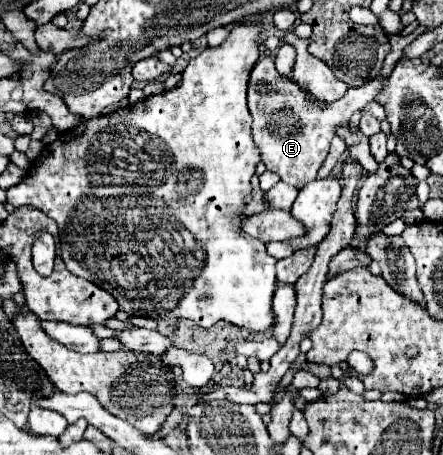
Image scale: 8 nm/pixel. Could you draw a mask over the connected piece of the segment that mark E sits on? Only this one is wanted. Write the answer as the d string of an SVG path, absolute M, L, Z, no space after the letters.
M419 26L409 35L387 34L392 51L384 59L384 67L382 67L380 77L376 77L376 81L374 79L368 81L364 87L348 89L348 93L340 101L330 103L328 107L314 107L312 103L308 103L306 93L300 91L300 87L296 83L284 79L276 71L274 59L262 57L254 65L252 75L250 75L248 109L254 117L252 135L254 135L256 145L262 151L262 163L266 165L266 169L280 175L280 179L284 183L294 185L294 187L302 187L308 181L316 179L316 173L328 155L328 147L330 147L330 141L334 137L336 127L342 121L348 121L356 111L362 111L380 93L380 79L384 79L384 75L388 75L388 71L396 65L396 59L400 59L404 47L410 45L418 35L424 32Z

